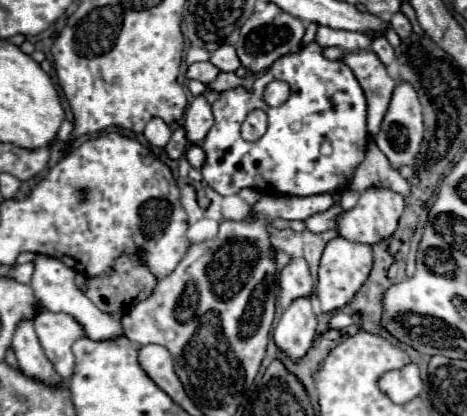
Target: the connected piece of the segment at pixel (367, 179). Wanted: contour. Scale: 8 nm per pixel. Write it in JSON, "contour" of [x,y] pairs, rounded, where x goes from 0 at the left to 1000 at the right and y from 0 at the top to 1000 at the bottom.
{"contour":[[[792,339],[788,363],[784,363],[784,382],[762,406],[758,430],[749,435],[749,454],[775,464],[779,454],[788,454],[797,445],[844,454],[861,474],[874,474],[882,464],[878,440],[848,406],[835,401],[827,373],[805,353],[805,344]]]}

